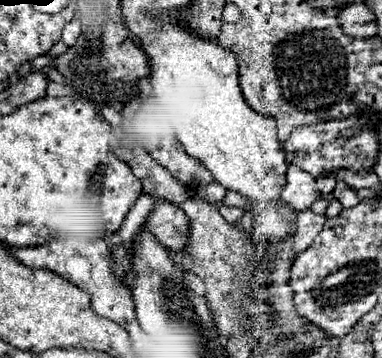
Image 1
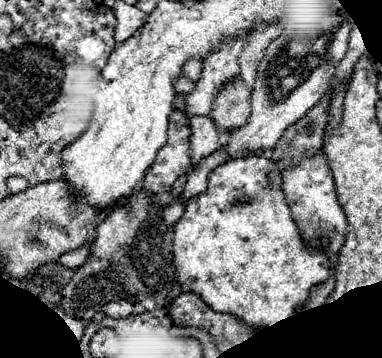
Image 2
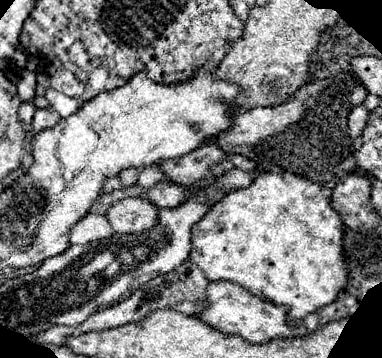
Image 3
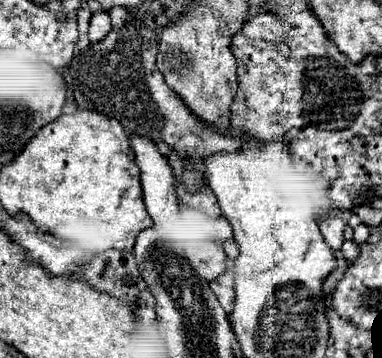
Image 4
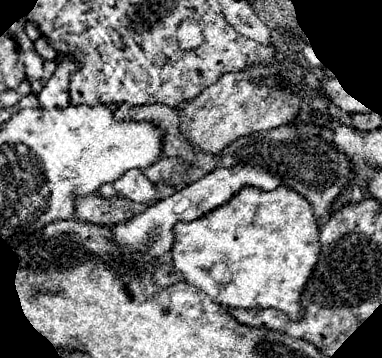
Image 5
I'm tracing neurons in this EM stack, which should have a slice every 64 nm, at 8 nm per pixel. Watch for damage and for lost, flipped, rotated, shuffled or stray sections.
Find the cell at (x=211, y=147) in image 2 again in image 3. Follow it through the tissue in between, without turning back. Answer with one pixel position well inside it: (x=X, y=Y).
(x=164, y=196)

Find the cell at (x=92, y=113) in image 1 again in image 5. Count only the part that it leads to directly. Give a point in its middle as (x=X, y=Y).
(x=257, y=250)

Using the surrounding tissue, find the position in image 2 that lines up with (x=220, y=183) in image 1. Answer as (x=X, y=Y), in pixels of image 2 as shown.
(x=167, y=99)

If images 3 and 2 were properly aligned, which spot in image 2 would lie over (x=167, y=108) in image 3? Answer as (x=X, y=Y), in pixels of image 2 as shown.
(x=121, y=119)

